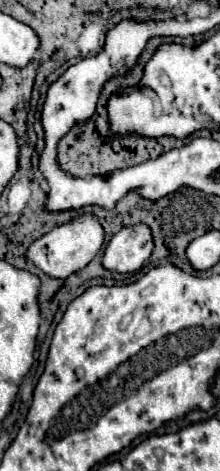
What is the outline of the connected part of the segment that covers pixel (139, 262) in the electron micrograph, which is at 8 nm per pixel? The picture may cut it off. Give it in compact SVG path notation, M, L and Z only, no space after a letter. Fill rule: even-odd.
M138 223L132 227L124 227L106 245L102 265L110 271L134 273L144 265L152 249L154 249L154 241L148 225Z

